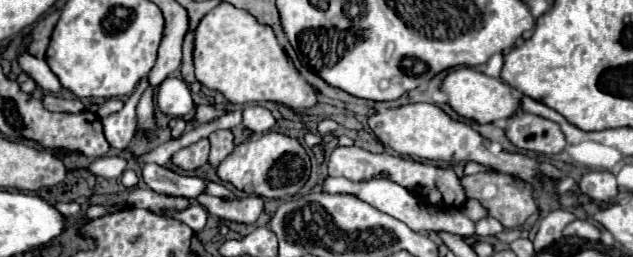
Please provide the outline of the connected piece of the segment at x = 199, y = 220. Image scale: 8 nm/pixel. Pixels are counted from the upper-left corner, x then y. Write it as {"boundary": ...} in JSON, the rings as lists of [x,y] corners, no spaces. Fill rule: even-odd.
{"boundary":[[[192,200],[190,206],[188,206],[186,210],[182,210],[182,212],[178,212],[178,210],[166,210],[164,214],[182,220],[182,222],[188,224],[194,232],[200,232],[200,230],[206,226],[206,220],[208,220],[208,212],[206,212],[206,208],[204,208],[202,204],[198,204],[196,200]]]}

